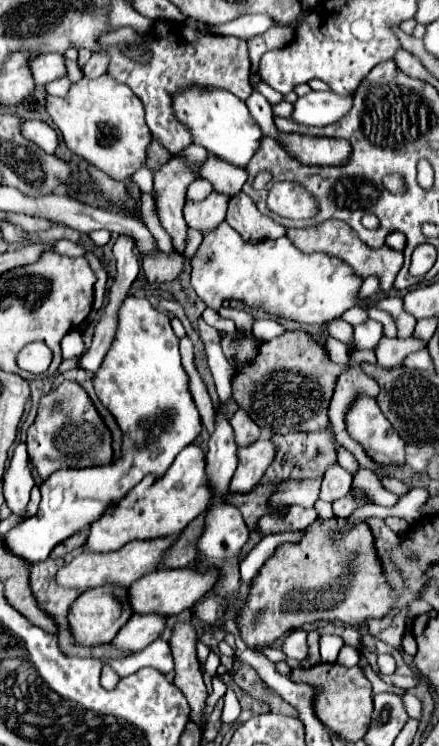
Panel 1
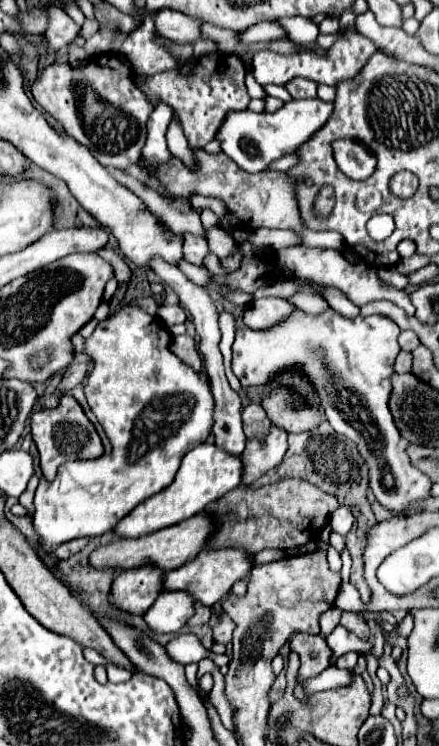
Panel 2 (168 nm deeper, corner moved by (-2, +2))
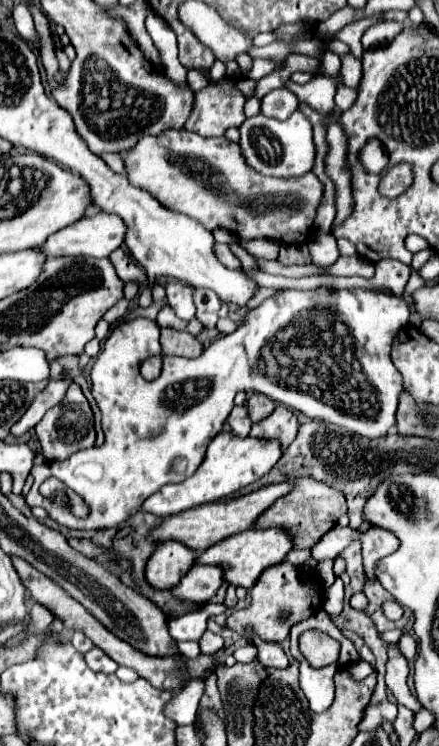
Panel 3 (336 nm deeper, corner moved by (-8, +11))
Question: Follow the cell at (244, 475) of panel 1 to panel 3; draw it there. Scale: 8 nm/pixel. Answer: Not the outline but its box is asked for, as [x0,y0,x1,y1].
[250,405,298,449]

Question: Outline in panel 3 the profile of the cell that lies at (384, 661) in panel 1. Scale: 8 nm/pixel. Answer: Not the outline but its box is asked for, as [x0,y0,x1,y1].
[386,655,422,713]

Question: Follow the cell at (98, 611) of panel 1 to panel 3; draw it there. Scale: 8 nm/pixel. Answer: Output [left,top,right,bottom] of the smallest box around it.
[146,541,198,589]

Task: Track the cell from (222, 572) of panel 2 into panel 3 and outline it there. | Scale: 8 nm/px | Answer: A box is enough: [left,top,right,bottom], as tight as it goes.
[198,527,294,589]

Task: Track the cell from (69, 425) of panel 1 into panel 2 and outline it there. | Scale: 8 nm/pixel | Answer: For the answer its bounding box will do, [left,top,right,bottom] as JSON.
[32,394,104,480]

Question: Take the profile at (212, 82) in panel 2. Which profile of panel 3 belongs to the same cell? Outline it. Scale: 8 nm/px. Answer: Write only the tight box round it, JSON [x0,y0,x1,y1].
[186,79,246,137]

